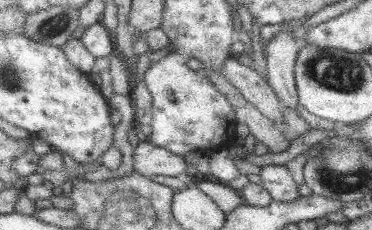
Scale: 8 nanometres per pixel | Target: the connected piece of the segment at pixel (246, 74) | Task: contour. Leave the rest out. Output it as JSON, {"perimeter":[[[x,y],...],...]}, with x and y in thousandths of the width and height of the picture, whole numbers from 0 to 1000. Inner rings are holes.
{"perimeter":[[[618,252],[591,300],[618,357],[672,439],[699,487],[734,535],[761,509],[761,452],[734,383],[710,335],[699,335],[680,291],[645,278],[642,261]]]}

